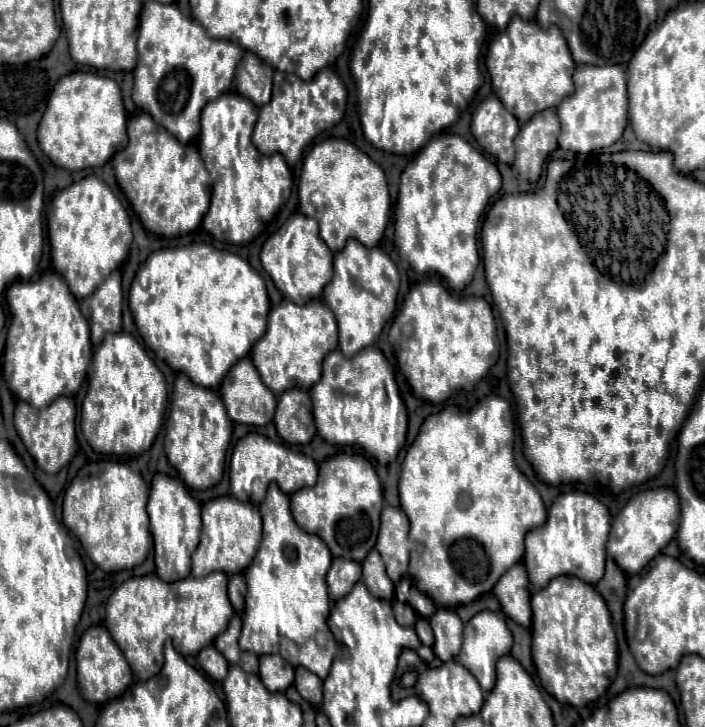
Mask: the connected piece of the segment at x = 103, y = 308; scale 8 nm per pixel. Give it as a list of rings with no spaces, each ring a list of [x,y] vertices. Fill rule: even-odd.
[[[112,271],[100,287],[80,301],[84,317],[90,321],[92,343],[98,347],[106,331],[120,331],[122,327],[122,283],[120,271]]]

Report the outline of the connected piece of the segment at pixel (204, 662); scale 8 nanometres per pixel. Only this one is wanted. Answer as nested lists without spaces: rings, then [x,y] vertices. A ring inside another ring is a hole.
[[[208,645],[198,653],[198,663],[200,667],[216,681],[222,681],[224,675],[228,673],[228,661],[224,659],[224,655],[220,655],[220,651],[216,651],[216,647]]]

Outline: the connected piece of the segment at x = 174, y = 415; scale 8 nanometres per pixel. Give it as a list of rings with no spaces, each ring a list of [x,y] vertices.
[[[180,373],[172,391],[164,449],[170,465],[178,471],[178,475],[190,489],[208,489],[222,479],[230,435],[232,421],[224,411],[224,403],[220,403],[220,395],[212,389],[194,385],[186,375]]]

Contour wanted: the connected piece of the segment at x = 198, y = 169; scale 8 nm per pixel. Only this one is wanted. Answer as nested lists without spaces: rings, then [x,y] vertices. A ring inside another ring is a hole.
[[[148,113],[130,117],[127,133],[128,145],[112,157],[112,165],[118,185],[142,219],[146,231],[164,237],[178,237],[188,231],[198,230],[204,211],[208,211],[212,193],[212,179],[202,163],[198,149],[180,145],[178,139],[164,127],[156,125]],[[190,151],[194,151],[194,159],[190,157]]]

